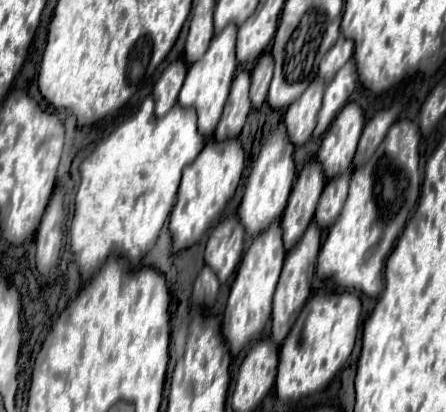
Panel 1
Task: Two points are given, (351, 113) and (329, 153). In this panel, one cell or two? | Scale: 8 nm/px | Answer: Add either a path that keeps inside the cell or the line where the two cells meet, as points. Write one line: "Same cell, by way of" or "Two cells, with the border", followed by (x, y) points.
Same cell, by way of (337, 149)

